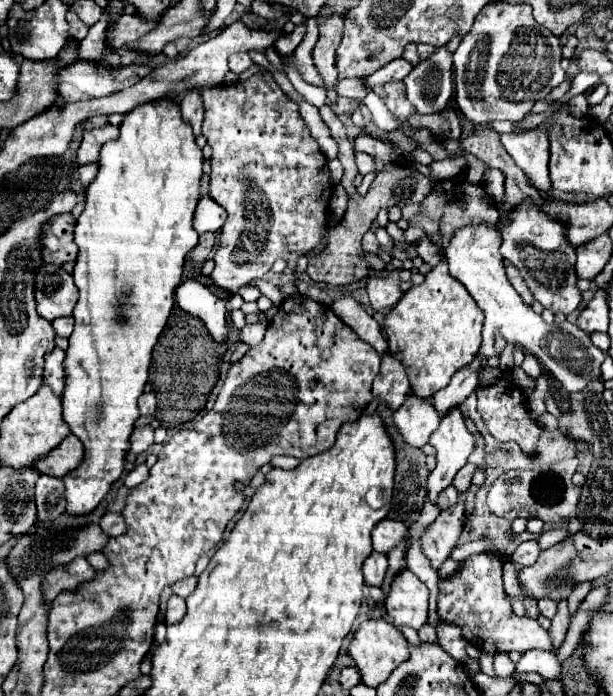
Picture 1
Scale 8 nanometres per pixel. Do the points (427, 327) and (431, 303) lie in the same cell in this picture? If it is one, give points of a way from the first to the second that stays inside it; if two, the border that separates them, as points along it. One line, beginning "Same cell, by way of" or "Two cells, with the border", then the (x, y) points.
Same cell, by way of (436, 315)

